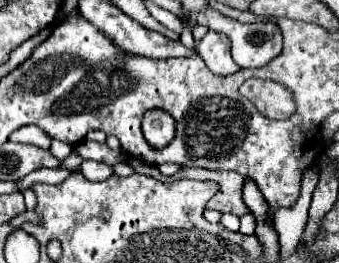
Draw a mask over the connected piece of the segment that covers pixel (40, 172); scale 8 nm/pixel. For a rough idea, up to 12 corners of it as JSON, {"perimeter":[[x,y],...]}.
{"perimeter":[[38,168],[22,178],[22,190],[36,182],[64,182],[70,170]]}

